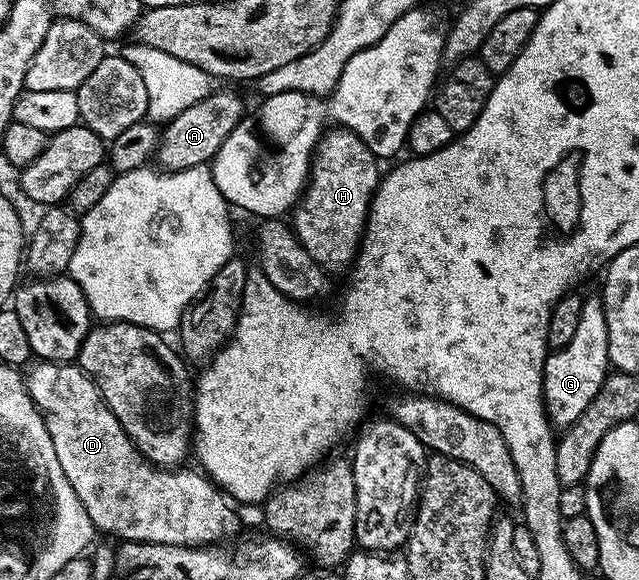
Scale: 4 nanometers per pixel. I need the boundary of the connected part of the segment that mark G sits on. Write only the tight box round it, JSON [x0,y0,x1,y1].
[542,298,611,428]

